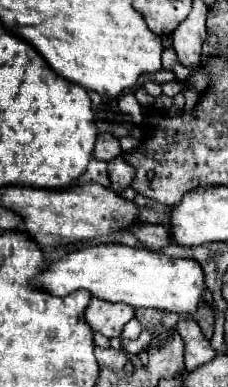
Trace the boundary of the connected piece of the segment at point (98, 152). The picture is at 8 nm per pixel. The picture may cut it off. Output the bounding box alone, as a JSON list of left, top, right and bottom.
[93,134,121,162]

